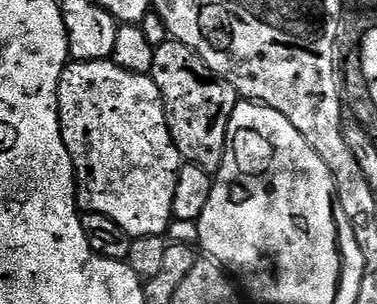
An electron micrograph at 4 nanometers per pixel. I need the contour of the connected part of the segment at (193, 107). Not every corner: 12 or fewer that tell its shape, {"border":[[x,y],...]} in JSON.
{"border":[[189,47],[156,48],[181,160],[219,171],[236,90]]}

